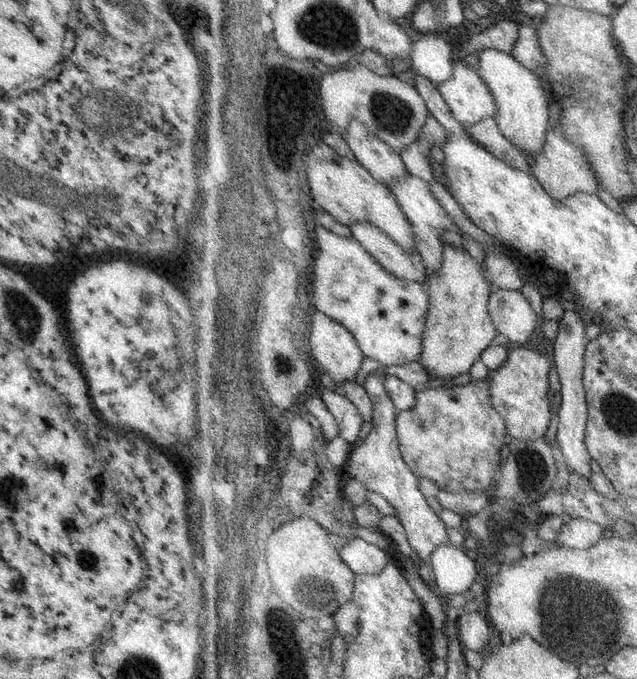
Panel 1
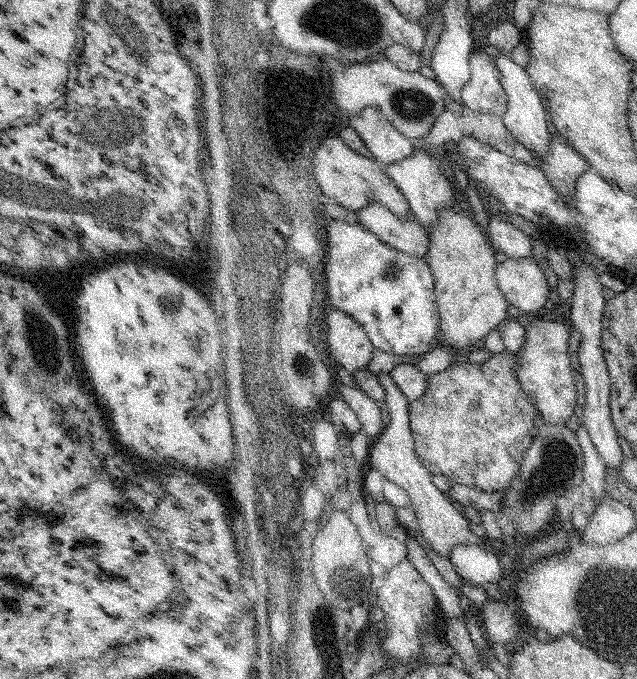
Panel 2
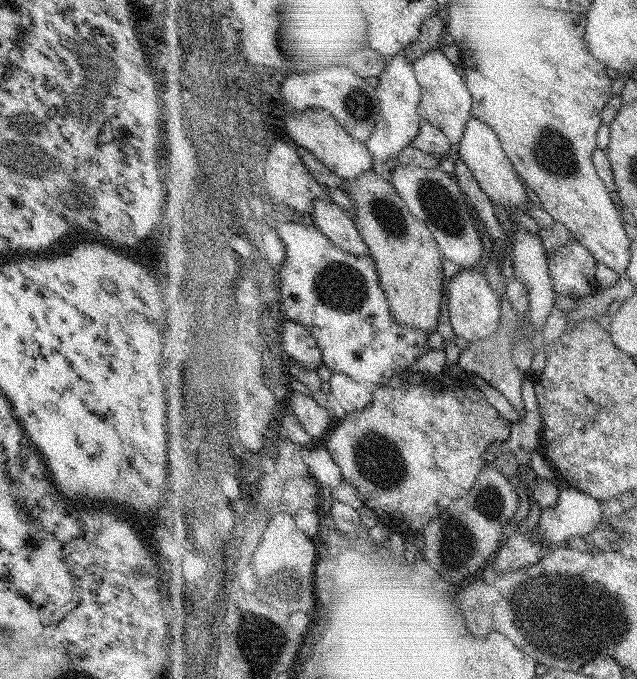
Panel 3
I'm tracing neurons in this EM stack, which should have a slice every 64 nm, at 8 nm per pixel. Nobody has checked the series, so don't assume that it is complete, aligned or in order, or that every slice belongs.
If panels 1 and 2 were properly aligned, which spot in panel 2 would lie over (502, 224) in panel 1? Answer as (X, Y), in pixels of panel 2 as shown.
(508, 200)

